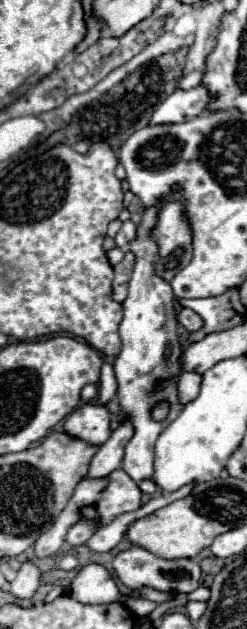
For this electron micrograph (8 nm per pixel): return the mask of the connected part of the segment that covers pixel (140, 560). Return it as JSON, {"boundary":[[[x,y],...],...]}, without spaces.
{"boundary":[[[130,547],[126,551],[120,551],[114,559],[114,571],[118,579],[128,589],[142,589],[150,587],[154,591],[170,591],[170,593],[192,593],[202,585],[202,569],[194,557],[190,559],[162,559],[154,553],[150,553],[144,547]]]}

